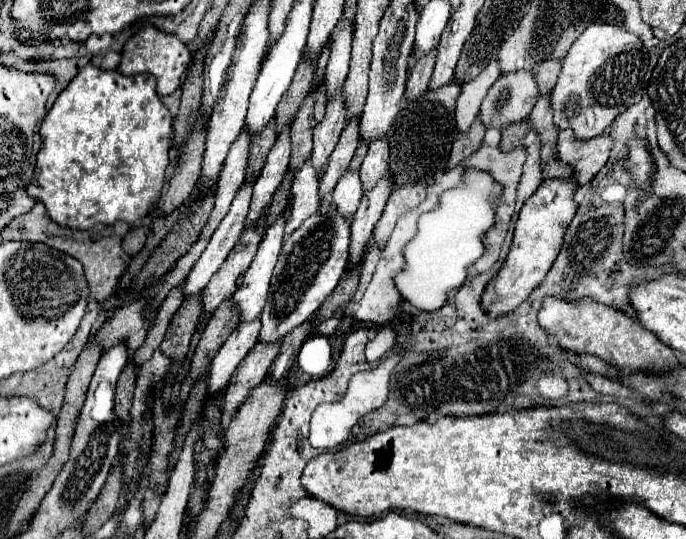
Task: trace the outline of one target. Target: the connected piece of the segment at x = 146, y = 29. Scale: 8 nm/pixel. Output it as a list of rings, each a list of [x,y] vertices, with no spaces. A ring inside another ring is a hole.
[[[144,25],[134,37],[130,37],[128,41],[128,59],[126,59],[126,45],[122,51],[122,61],[118,65],[118,71],[122,75],[138,75],[138,73],[152,73],[158,81],[158,95],[170,95],[180,87],[180,79],[184,77],[188,63],[190,63],[190,49],[188,45],[184,45],[176,35],[168,35],[158,31],[154,25]]]

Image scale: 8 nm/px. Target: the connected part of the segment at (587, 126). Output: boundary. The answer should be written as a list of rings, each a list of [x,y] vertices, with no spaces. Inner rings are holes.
[[[610,23],[588,25],[562,59],[558,83],[550,93],[554,125],[558,129],[572,129],[574,139],[578,141],[588,141],[602,135],[616,115],[640,101],[646,67],[648,51],[634,33]]]

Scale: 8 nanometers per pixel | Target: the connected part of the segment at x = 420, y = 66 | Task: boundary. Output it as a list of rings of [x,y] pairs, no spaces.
[[[434,49],[424,61],[418,61],[418,63],[412,67],[410,77],[408,77],[408,83],[406,83],[406,93],[404,93],[406,103],[412,103],[412,101],[416,101],[422,93],[426,93],[428,81],[430,81],[432,69],[434,69],[434,59],[436,59],[436,49]]]

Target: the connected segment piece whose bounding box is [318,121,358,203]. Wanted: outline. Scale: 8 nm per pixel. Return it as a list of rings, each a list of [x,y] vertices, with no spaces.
[[[350,121],[344,127],[342,135],[340,135],[340,141],[338,141],[330,161],[328,161],[326,173],[320,179],[320,191],[318,191],[320,193],[320,203],[326,199],[328,193],[334,191],[340,177],[348,171],[348,165],[350,165],[350,161],[354,157],[356,147],[358,147],[358,121]]]

